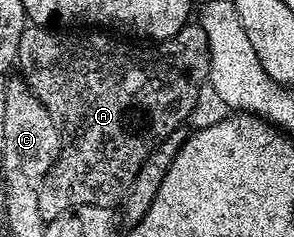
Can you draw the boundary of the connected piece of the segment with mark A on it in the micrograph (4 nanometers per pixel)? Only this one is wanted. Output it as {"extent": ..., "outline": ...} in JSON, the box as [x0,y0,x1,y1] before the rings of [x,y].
{"extent":[16,23,210,221],"outline":[[[33,23],[27,24],[26,29],[22,32],[20,35],[20,47],[18,48],[18,59],[16,62],[17,68],[19,69],[21,76],[26,78],[27,83],[30,84],[30,89],[33,93],[39,97],[40,100],[44,104],[46,104],[47,107],[54,107],[54,124],[57,125],[59,133],[62,134],[62,154],[58,156],[56,159],[56,163],[48,172],[46,172],[46,175],[44,179],[42,180],[42,186],[40,187],[40,191],[38,192],[38,198],[40,199],[40,215],[45,219],[46,221],[51,221],[52,219],[56,219],[58,216],[60,216],[61,213],[68,213],[71,211],[77,211],[81,205],[105,205],[107,207],[114,207],[114,204],[117,203],[118,200],[121,199],[122,196],[125,195],[126,189],[128,193],[128,186],[133,182],[136,174],[139,173],[139,171],[142,169],[142,165],[144,162],[148,159],[148,155],[152,155],[152,151],[156,146],[158,146],[161,141],[164,140],[166,137],[172,137],[175,136],[179,131],[178,128],[181,127],[182,124],[185,123],[186,120],[190,117],[190,112],[193,111],[194,108],[198,105],[198,96],[202,93],[202,85],[203,89],[204,86],[207,84],[208,78],[210,76],[210,52],[208,51],[208,37],[204,35],[204,31],[202,30],[201,25],[197,23],[188,23],[186,26],[184,26],[183,29],[180,31],[176,31],[176,35],[172,35],[169,37],[167,41],[160,41],[157,43],[138,43],[142,45],[129,45],[126,41],[117,41],[114,37],[109,37],[109,32],[106,31],[59,31],[57,28],[54,27],[47,27],[45,25],[36,25]]]}

